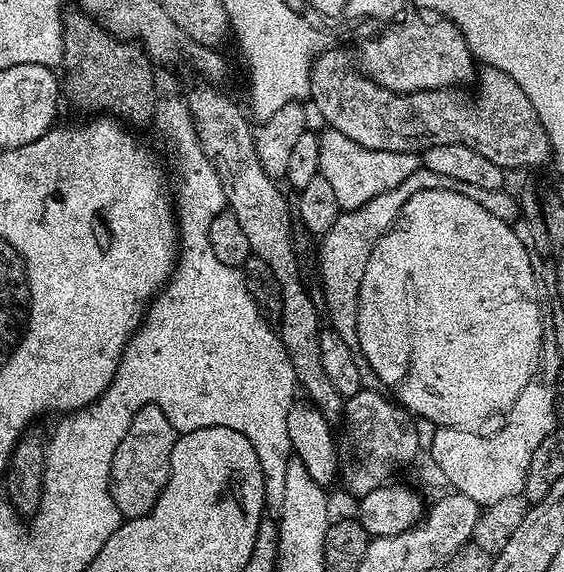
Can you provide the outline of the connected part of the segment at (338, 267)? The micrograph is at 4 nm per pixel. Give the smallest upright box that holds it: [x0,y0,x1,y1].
[318,167,466,389]

